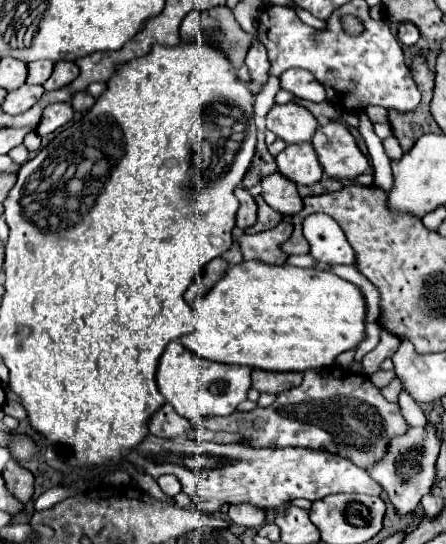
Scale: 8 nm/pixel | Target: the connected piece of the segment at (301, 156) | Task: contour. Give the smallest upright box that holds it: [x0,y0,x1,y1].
[277,142,323,184]

